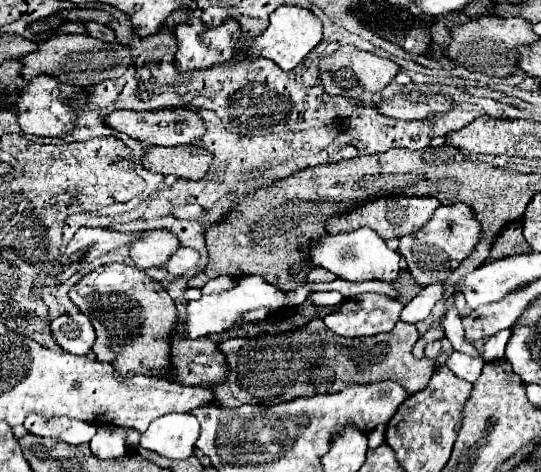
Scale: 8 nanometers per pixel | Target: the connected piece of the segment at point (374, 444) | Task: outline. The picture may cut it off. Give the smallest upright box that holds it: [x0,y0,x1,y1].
[368,426,386,448]

